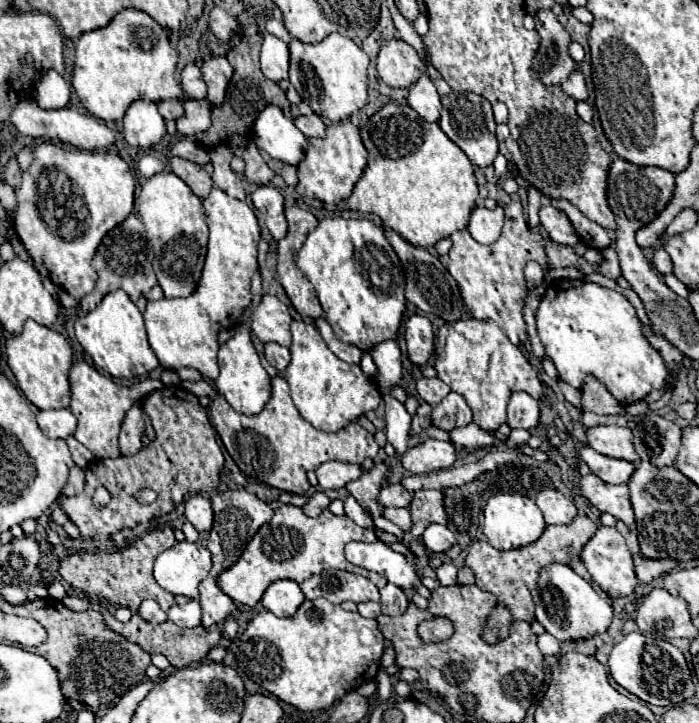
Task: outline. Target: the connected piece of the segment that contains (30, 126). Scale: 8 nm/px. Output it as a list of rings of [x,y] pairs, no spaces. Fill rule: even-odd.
[[[34,99],[18,101],[12,107],[8,121],[18,129],[18,133],[22,133],[26,137],[34,137],[34,139],[44,137],[44,139],[50,139],[50,141],[70,143],[70,145],[80,147],[80,149],[106,149],[108,145],[114,145],[114,141],[116,141],[116,131],[108,129],[106,125],[102,125],[100,121],[96,121],[94,117],[82,115],[78,111],[72,111],[72,109],[46,111],[46,109],[38,107]]]

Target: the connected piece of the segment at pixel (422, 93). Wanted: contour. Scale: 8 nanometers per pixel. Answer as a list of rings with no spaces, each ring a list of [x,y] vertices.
[[[424,73],[412,87],[408,95],[408,105],[426,121],[438,121],[440,119],[440,95],[436,91],[434,81],[428,73]]]

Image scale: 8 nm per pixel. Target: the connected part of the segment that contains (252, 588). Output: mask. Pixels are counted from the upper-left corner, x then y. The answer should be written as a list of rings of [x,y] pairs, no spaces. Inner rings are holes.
[[[282,505],[276,509],[272,521],[264,523],[258,529],[258,533],[248,543],[242,557],[218,577],[218,585],[236,603],[242,603],[248,607],[256,607],[258,601],[262,599],[266,587],[278,579],[290,579],[290,581],[300,583],[326,569],[344,569],[350,573],[360,573],[360,575],[368,577],[378,589],[382,589],[386,585],[384,575],[372,573],[368,569],[356,567],[350,561],[346,561],[344,547],[350,541],[372,543],[372,541],[378,541],[378,537],[374,535],[374,531],[358,527],[346,515],[334,515],[332,511],[326,509],[320,517],[312,519],[296,505]]]

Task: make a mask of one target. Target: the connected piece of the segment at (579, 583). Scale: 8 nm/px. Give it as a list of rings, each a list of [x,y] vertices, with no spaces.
[[[552,563],[542,569],[538,585],[532,589],[532,597],[536,603],[536,619],[544,625],[544,629],[562,643],[592,639],[602,635],[612,621],[612,605],[602,599],[590,583],[586,583],[580,575],[576,575],[568,565]]]

